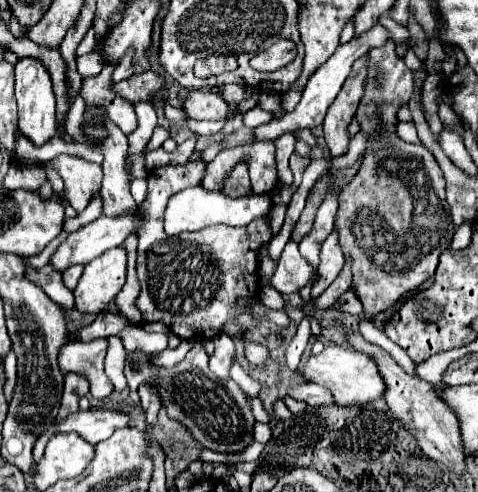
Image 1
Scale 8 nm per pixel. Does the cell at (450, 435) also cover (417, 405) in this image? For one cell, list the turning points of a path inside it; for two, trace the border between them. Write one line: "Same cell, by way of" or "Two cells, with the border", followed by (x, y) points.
Same cell, by way of (431, 424)

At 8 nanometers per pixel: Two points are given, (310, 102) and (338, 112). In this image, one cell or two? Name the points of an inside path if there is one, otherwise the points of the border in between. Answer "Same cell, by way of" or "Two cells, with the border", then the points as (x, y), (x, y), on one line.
Two cells, with the border (322, 125), (325, 115), (328, 113), (328, 108), (334, 102), (344, 82), (350, 75), (352, 64), (358, 58), (369, 53)

